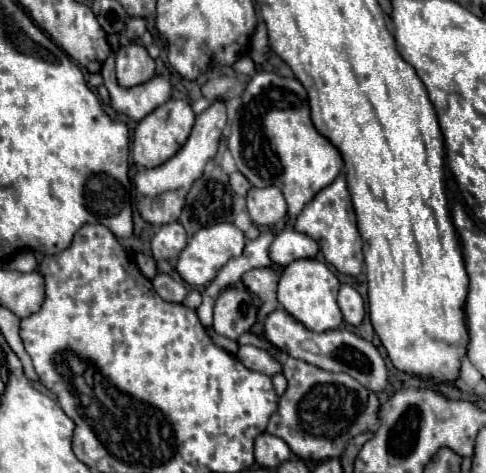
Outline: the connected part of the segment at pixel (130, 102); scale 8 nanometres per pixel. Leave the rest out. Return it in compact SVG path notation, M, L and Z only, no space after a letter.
M110 54L110 58L104 62L102 78L104 78L104 86L108 88L112 108L118 114L124 114L136 122L142 120L146 114L150 114L160 104L164 104L172 92L170 82L162 76L154 76L142 86L120 88L114 76L114 54Z

